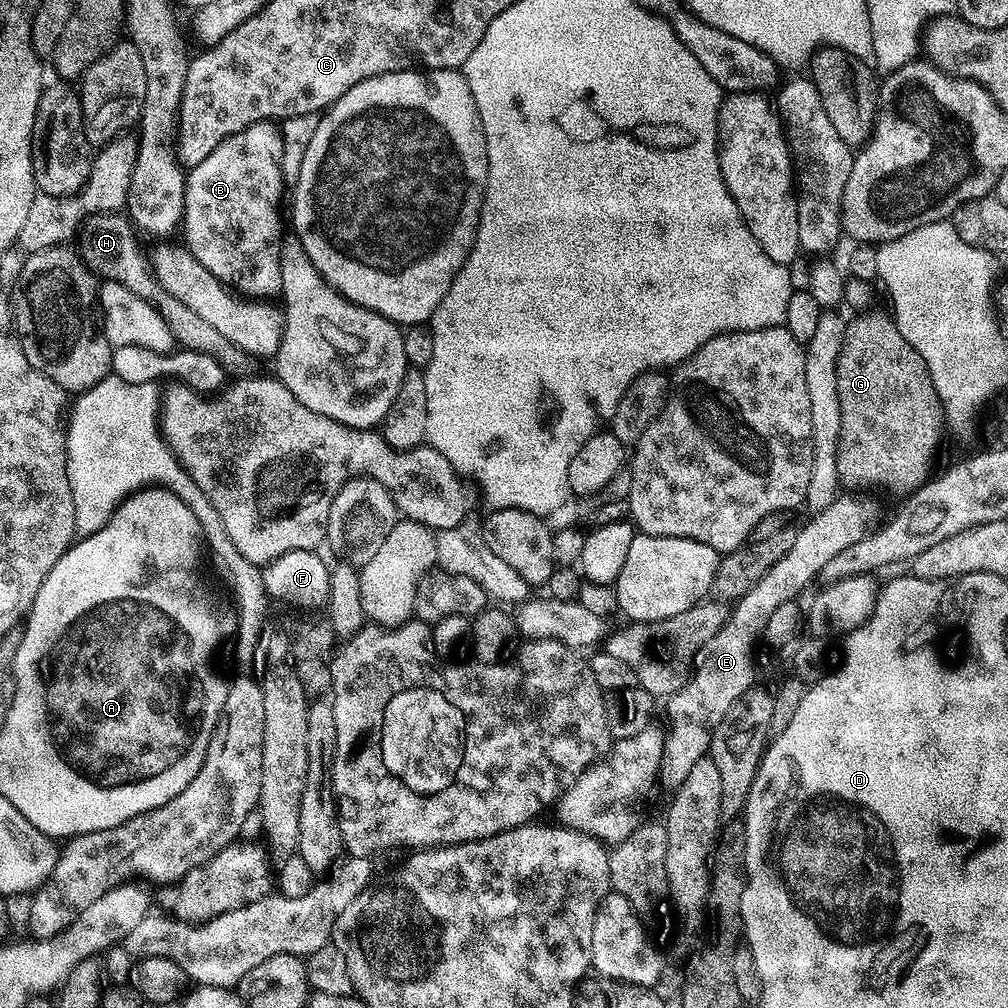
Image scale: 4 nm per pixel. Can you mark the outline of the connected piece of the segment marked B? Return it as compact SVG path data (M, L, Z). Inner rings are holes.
M261 122L259 124L251 124L248 128L243 128L238 134L234 134L230 138L226 138L218 146L214 146L214 150L210 150L210 154L206 154L206 158L202 158L202 162L198 162L198 166L189 168L186 172L184 218L182 221L182 233L184 232L185 240L183 240L183 243L186 245L190 255L194 259L197 259L210 274L218 277L221 284L234 286L235 291L245 298L276 298L280 296L280 287L282 286L280 247L286 239L286 233L284 233L286 220L285 217L284 220L280 217L280 199L284 196L284 179L286 179L286 173L282 163L284 159L284 138L281 129L277 125L275 128L274 125L275 123L272 122Z

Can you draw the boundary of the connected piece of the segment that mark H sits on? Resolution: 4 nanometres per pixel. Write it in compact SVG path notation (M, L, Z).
M103 212L97 216L89 216L78 233L80 258L105 281L117 282L134 290L139 296L150 298L166 318L172 335L180 348L189 348L190 350L198 350L202 354L210 354L229 375L238 378L248 378L255 375L258 368L256 356L236 346L230 338L223 336L213 323L206 321L199 314L194 314L189 306L184 306L181 301L171 297L160 288L159 282L150 271L149 257L144 257L144 252L140 249L135 234L137 235L134 231L134 225L127 215Z

